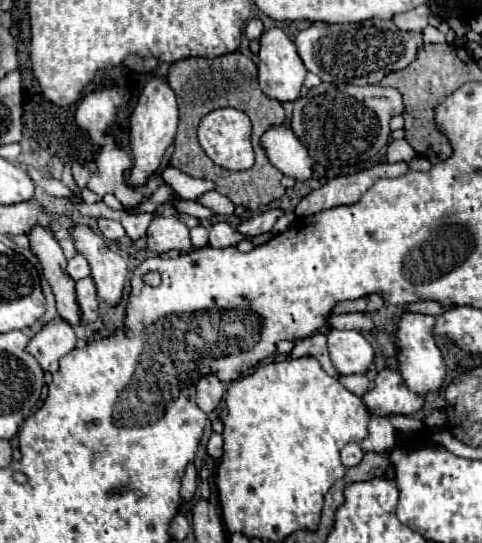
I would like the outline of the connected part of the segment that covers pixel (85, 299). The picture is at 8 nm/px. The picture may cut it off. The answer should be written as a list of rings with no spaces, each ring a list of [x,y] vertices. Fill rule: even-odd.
[[[85,277],[83,281],[77,281],[77,301],[83,313],[83,321],[95,321],[99,303],[97,303],[97,289],[95,289],[95,281],[91,277]]]

